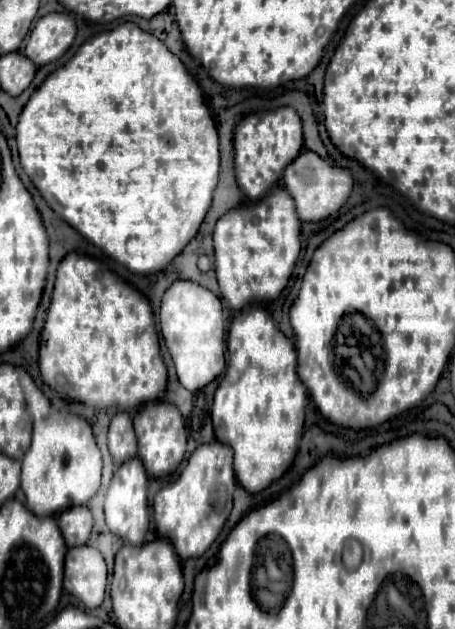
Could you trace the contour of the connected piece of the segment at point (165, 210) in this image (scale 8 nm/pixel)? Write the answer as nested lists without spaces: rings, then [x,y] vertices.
[[[135,23],[117,25],[111,31],[99,33],[87,43],[83,43],[75,57],[65,65],[51,73],[45,83],[31,95],[25,105],[19,123],[17,123],[17,147],[21,149],[21,165],[25,173],[31,177],[33,185],[39,189],[49,207],[63,217],[71,227],[75,227],[89,243],[99,247],[105,255],[127,267],[137,275],[153,275],[163,271],[197,235],[213,199],[213,191],[217,187],[219,177],[219,139],[213,117],[203,103],[203,95],[195,79],[187,73],[185,65],[151,33],[141,31]]]

